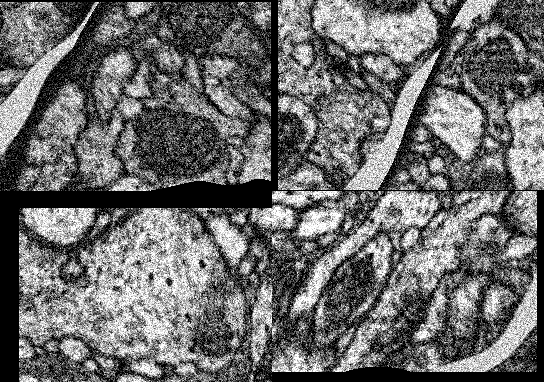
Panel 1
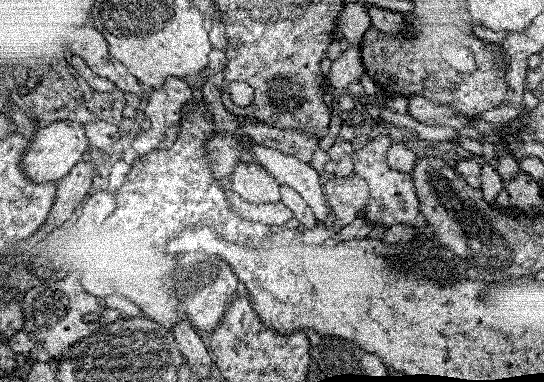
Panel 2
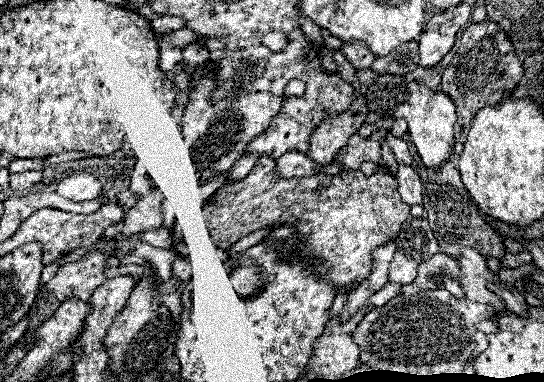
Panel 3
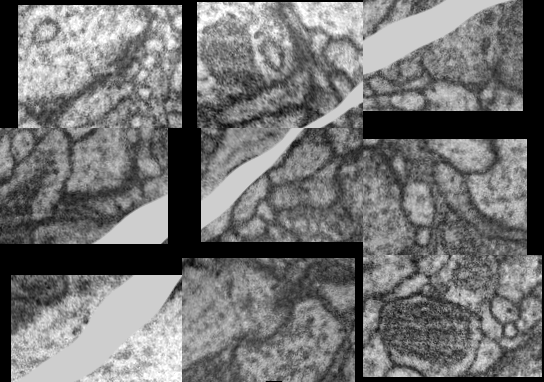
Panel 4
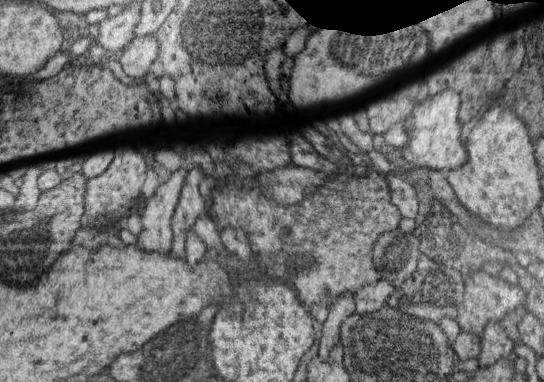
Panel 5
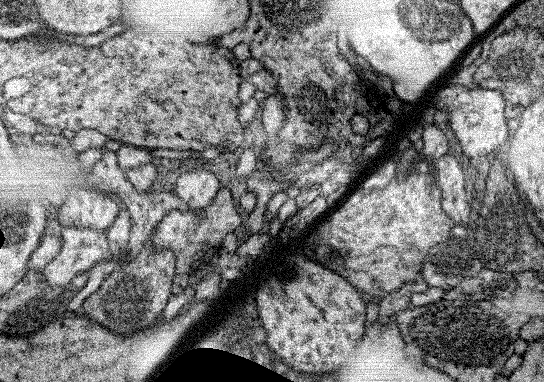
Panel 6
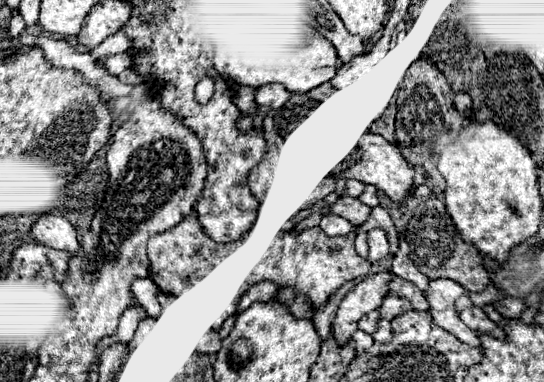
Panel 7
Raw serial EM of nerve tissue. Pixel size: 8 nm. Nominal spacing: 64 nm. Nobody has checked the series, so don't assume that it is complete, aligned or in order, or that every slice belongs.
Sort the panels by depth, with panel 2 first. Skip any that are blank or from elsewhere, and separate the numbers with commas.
2, 4, 5, 6, 3, 1, 7

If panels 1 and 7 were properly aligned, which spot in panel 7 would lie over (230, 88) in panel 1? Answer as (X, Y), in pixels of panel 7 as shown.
(462, 314)

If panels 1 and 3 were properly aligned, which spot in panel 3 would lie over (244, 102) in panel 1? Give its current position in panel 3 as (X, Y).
(488, 290)

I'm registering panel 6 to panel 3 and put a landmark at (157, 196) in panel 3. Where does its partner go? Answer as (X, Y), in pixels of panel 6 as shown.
(266, 204)

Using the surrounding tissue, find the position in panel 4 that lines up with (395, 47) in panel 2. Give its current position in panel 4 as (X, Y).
(107, 17)

